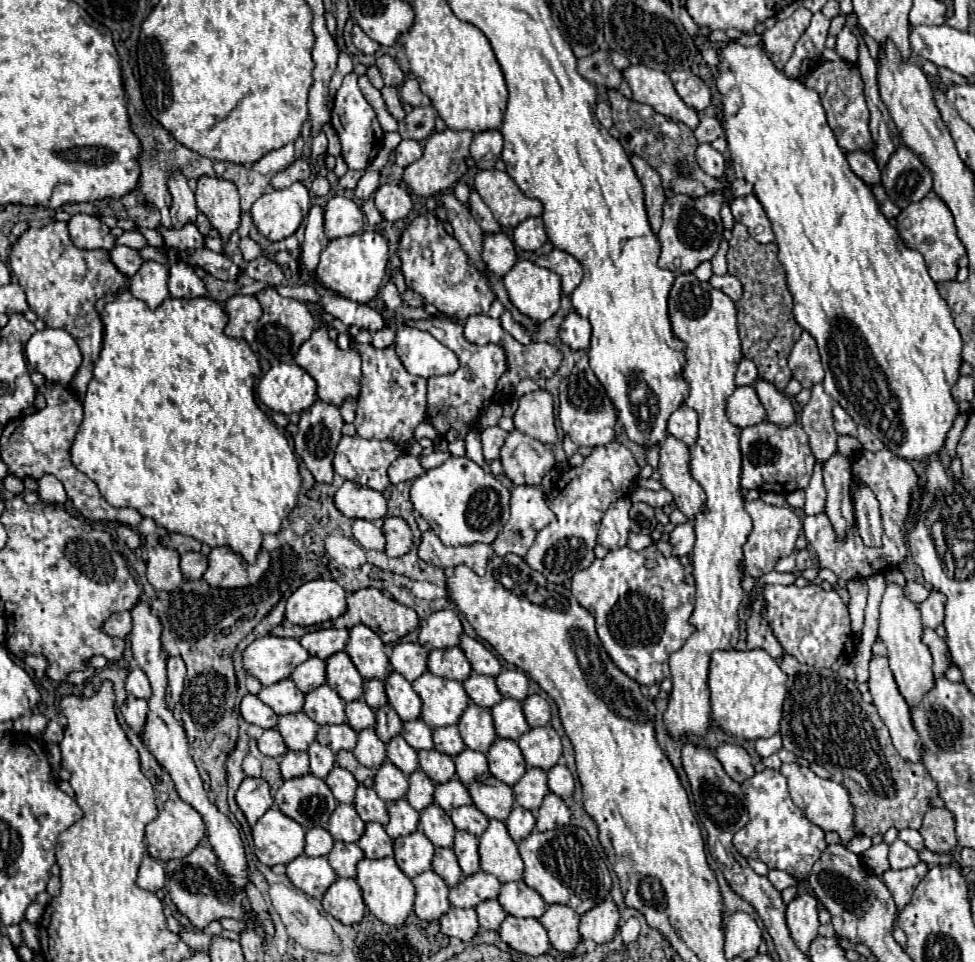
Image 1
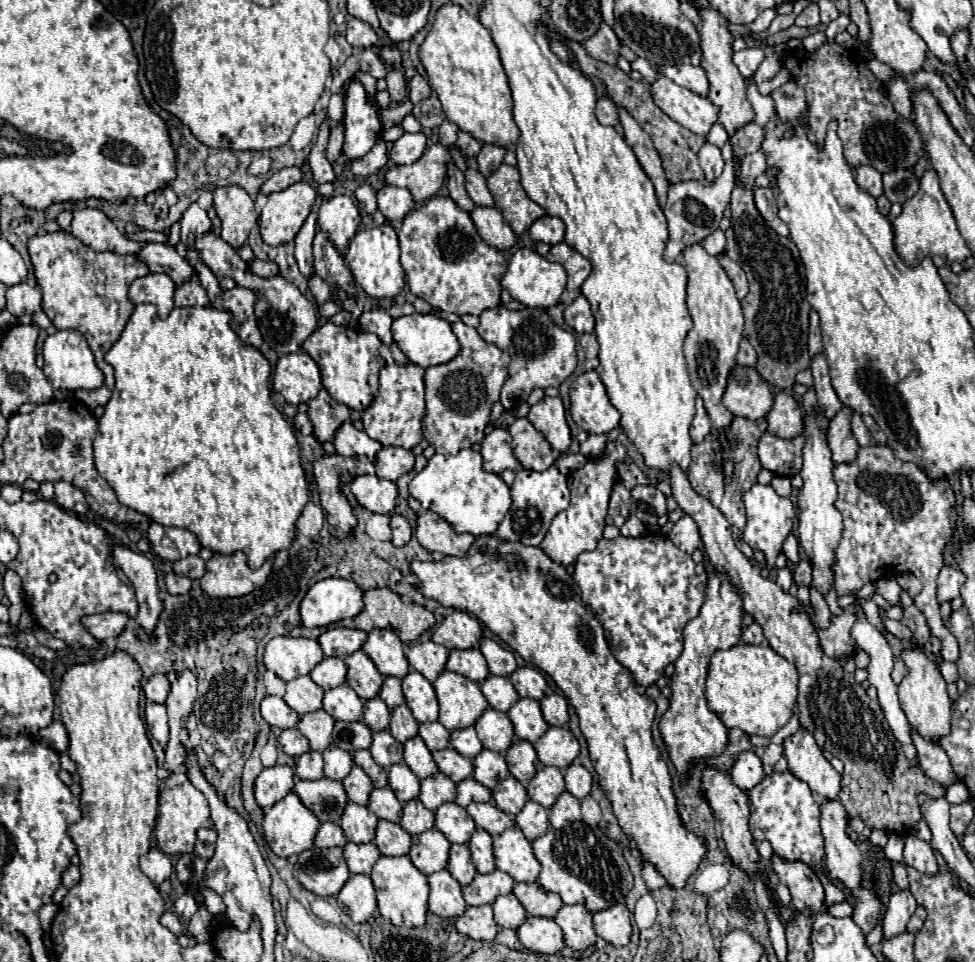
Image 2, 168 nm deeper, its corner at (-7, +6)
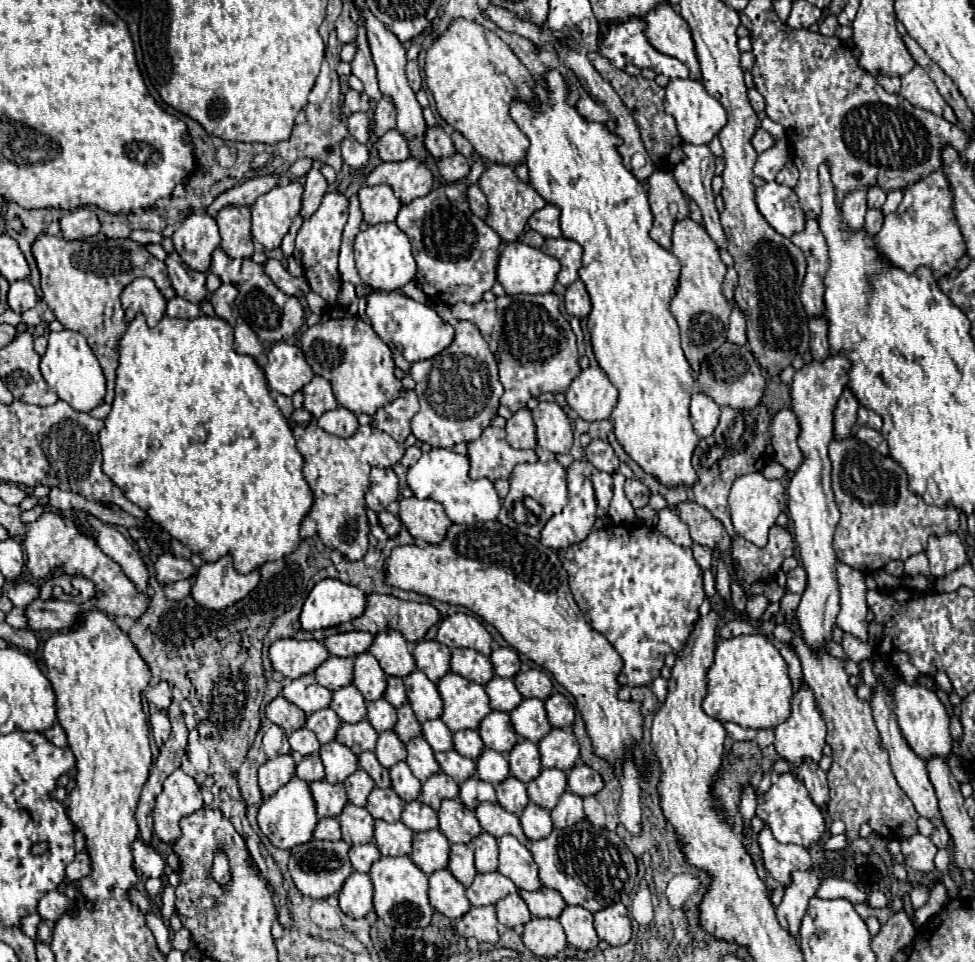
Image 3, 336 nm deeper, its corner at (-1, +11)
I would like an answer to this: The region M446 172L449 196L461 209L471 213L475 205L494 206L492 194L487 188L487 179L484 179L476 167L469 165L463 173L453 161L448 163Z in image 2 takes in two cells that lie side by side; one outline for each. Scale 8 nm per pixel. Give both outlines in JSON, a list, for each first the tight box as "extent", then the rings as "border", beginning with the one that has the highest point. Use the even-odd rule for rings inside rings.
[{"extent":[447,162,475,213],"border":[[[453,162],[447,165],[447,191],[452,201],[456,201],[457,205],[466,212],[471,213],[475,208],[474,202],[466,193],[465,187],[465,173],[458,169],[458,166]]]},{"extent":[465,165,494,206],"border":[[[469,165],[465,172],[466,193],[478,206],[494,206],[494,200],[487,188],[487,179],[478,172],[476,167]]]}]

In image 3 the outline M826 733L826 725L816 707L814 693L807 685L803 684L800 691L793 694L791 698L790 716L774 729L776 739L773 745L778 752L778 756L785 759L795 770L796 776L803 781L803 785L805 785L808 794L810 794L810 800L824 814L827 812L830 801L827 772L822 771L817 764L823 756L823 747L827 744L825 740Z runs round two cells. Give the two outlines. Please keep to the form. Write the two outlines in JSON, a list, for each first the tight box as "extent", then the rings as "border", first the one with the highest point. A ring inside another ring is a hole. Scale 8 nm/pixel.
[{"extent":[773,684,827,769],"border":[[[803,684],[800,691],[793,694],[791,698],[790,716],[774,729],[776,739],[773,745],[778,752],[778,756],[785,759],[792,769],[805,764],[806,760],[812,760],[818,764],[823,756],[823,747],[827,744],[825,740],[826,733],[826,725],[816,707],[814,693],[807,685]]]},{"extent":[794,760,830,814],"border":[[[806,760],[805,764],[799,765],[794,770],[810,794],[810,800],[820,809],[820,812],[825,814],[830,801],[827,772],[822,771],[812,760]]]}]

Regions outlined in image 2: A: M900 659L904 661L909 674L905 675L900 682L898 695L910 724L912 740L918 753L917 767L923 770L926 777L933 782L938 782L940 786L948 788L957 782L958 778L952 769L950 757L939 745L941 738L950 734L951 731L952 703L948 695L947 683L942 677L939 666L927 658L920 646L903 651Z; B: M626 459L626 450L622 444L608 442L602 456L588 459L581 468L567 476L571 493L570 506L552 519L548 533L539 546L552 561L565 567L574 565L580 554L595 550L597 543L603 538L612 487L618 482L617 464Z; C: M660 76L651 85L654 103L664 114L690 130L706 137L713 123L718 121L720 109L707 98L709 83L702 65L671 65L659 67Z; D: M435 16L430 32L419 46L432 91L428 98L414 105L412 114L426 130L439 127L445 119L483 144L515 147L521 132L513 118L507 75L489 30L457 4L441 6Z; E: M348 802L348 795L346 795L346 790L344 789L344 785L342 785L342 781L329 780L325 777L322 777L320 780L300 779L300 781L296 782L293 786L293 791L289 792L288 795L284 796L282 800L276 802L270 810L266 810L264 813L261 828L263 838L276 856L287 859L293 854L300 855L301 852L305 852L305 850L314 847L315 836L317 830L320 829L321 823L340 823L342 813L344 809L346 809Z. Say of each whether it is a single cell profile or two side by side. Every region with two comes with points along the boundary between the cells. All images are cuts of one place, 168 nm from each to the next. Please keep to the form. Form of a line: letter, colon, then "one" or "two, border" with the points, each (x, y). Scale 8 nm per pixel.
A: two, border (911, 731), (913, 730), (930, 741), (938, 743)
B: one
C: two, border (660, 74), (666, 75), (679, 85), (706, 97)
D: two, border (432, 90), (439, 99), (445, 118)
E: two, border (293, 790), (307, 807), (320, 823)

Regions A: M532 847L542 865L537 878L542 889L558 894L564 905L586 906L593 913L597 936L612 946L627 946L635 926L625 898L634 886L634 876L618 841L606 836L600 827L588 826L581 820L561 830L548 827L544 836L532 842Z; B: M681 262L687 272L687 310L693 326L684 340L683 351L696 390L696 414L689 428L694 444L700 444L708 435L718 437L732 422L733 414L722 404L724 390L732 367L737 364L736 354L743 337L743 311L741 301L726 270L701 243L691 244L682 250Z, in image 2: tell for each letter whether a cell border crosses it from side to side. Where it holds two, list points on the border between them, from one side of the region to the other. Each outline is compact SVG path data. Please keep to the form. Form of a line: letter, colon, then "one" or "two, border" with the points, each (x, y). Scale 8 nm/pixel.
A: two, border (624, 901), (616, 902), (605, 909), (600, 909), (593, 913)
B: two, border (697, 396), (701, 399), (709, 417), (711, 434)

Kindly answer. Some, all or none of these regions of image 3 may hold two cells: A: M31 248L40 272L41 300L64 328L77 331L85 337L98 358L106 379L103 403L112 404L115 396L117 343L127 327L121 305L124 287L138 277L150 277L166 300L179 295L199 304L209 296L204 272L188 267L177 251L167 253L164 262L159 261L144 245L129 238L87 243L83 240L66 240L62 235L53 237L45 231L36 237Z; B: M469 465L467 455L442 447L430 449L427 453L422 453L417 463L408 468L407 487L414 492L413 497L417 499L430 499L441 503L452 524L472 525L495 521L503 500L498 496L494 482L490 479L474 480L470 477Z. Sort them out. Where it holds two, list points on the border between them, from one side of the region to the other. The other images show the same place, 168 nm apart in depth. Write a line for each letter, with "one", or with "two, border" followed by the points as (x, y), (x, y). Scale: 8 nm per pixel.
A: two, border (164, 262), (169, 282), (176, 294)
B: one

